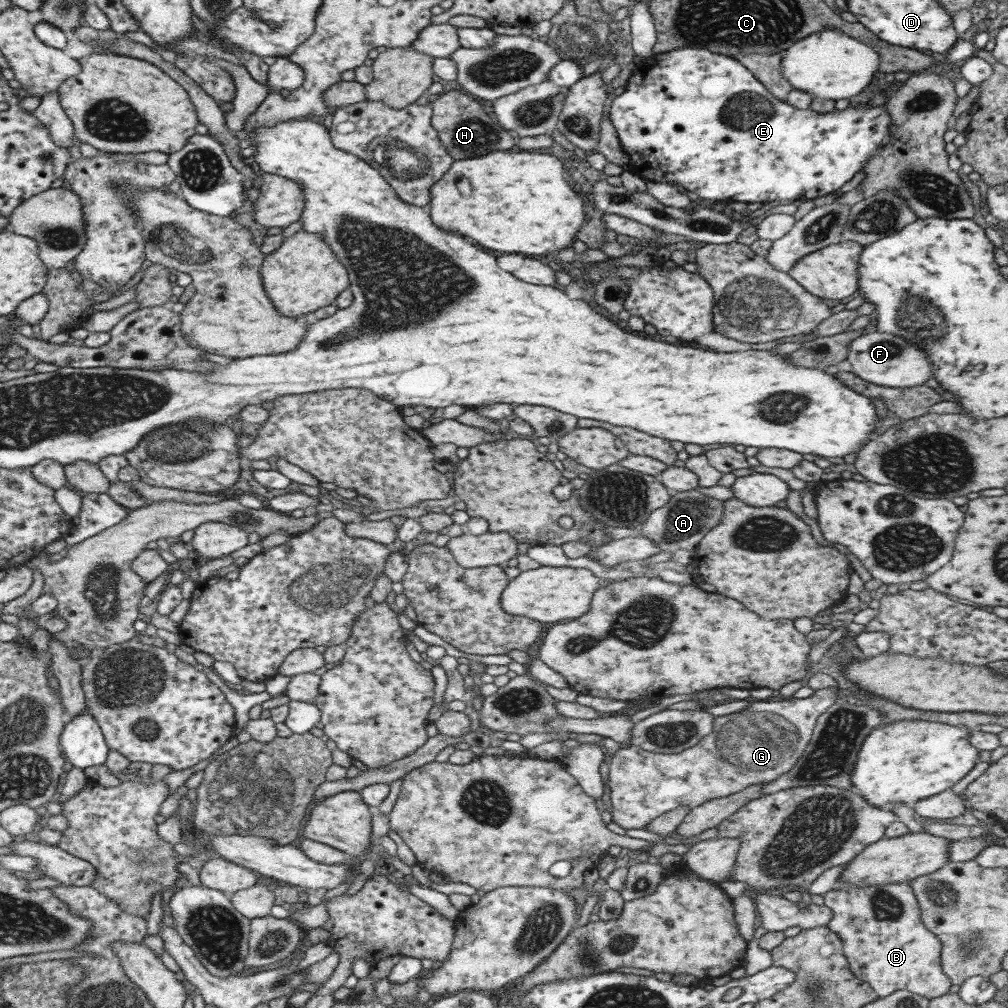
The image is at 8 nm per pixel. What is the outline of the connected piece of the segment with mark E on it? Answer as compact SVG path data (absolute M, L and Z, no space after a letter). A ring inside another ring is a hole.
M694 47L653 53L652 56L639 63L629 78L625 91L612 102L608 117L616 127L622 149L630 161L634 163L637 175L649 178L650 182L670 183L685 192L692 191L702 199L722 202L734 208L740 208L746 204L760 206L764 203L781 200L800 203L834 193L846 182L852 180L856 173L862 171L872 156L885 148L894 136L892 134L892 119L890 119L890 113L884 105L868 107L866 104L860 108L846 108L843 111L836 109L826 113L818 113L810 108L796 108L782 99L772 96L772 93L757 80L752 72L734 57Z

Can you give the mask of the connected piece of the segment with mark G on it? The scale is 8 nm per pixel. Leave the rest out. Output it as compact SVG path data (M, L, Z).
M838 689L818 690L813 696L794 698L791 701L787 698L783 701L754 700L752 704L748 704L748 708L740 712L716 717L712 734L704 736L697 746L678 754L656 754L638 746L618 750L609 768L612 821L625 830L644 828L648 822L674 808L688 805L688 809L691 809L708 800L740 792L750 785L776 780L802 757L810 743L817 718L836 702Z

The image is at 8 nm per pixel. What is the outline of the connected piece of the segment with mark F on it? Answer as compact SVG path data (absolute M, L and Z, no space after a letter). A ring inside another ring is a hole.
M878 330L856 338L848 348L846 362L849 362L849 368L856 376L881 387L912 388L934 378L934 367L930 365L928 353L920 345Z

